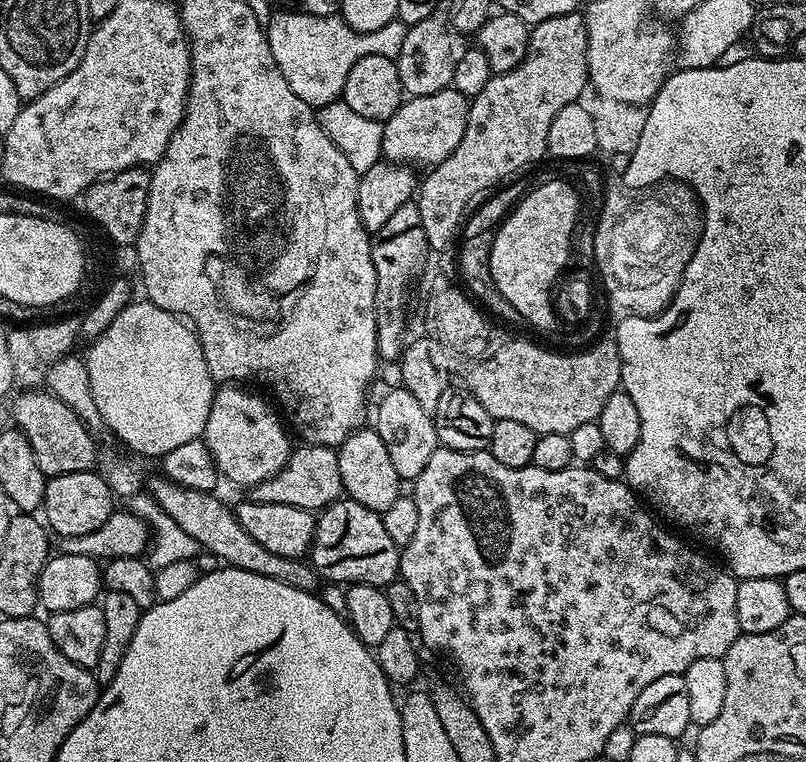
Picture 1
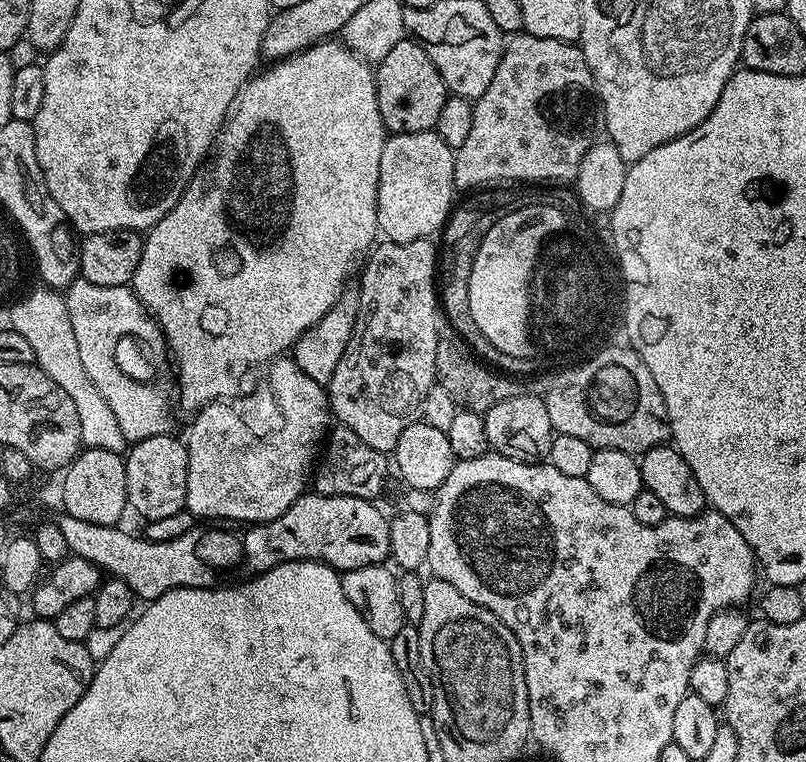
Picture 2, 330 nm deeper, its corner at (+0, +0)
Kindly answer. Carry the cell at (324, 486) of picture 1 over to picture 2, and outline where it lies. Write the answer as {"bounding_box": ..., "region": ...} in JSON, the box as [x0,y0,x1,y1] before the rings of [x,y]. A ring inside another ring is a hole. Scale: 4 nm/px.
{"bounding_box":[311,426,385,501],"region":[[[343,426],[333,427],[327,433],[318,463],[311,473],[311,487],[319,496],[349,496],[375,501],[376,495],[384,488],[384,460],[385,453],[376,452],[374,446],[366,446],[366,442],[362,442],[354,430]]]}

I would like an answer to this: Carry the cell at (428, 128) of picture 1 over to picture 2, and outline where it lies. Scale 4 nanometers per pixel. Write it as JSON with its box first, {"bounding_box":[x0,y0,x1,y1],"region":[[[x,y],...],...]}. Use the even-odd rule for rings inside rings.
{"bounding_box":[377,132,458,242],"region":[[[397,132],[389,135],[382,146],[382,166],[378,166],[377,229],[384,240],[414,242],[435,237],[443,229],[454,207],[452,195],[458,192],[454,182],[455,151],[442,142],[437,132]]]}

